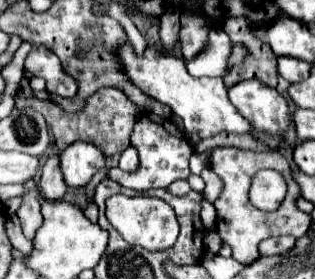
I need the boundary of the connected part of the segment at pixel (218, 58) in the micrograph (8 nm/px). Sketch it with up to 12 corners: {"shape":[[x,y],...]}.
{"shape":[[223,28],[209,32],[209,42],[187,70],[199,76],[225,76],[231,38]]}

